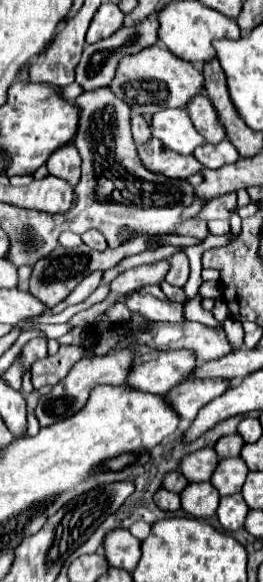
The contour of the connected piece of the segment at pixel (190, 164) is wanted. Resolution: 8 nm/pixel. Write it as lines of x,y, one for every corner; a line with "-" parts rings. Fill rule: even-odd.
152,137
148,143
136,143
136,151
148,171
168,179
186,179
198,173
202,167
194,155
176,155
176,151
166,149
156,137

